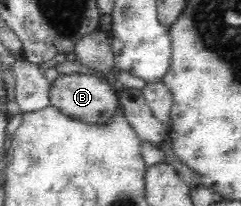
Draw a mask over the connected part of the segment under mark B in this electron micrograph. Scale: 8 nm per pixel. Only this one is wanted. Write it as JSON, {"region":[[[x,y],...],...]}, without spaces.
{"region":[[[64,72],[59,74],[56,80],[49,84],[50,105],[62,111],[74,119],[95,123],[107,121],[115,108],[119,106],[119,100],[116,93],[112,91],[111,80],[96,77],[95,75],[81,74],[80,72]]]}

